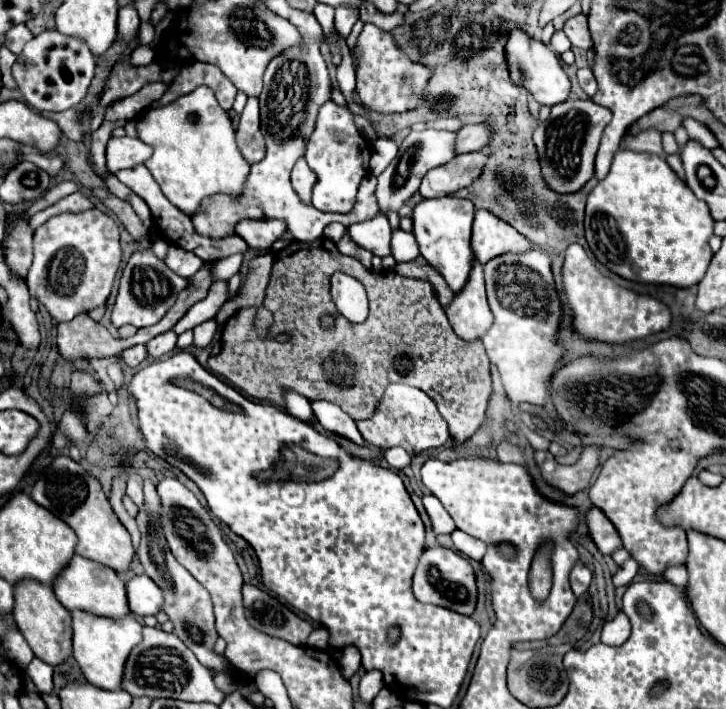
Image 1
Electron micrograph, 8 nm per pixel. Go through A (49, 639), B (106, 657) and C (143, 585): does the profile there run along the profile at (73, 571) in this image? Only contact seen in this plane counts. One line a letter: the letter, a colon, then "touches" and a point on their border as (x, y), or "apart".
A: touches (59, 600)
B: touches (99, 615)
C: touches (126, 596)

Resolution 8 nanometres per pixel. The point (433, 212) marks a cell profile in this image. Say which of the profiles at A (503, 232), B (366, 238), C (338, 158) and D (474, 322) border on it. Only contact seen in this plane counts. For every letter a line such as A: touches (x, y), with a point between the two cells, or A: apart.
A: touches (470, 236)
B: apart
C: apart
D: touches (467, 278)

